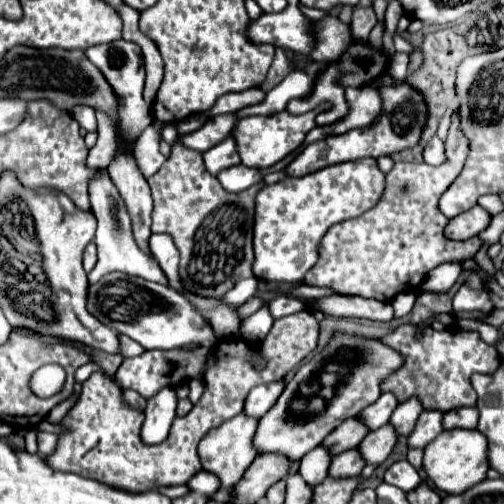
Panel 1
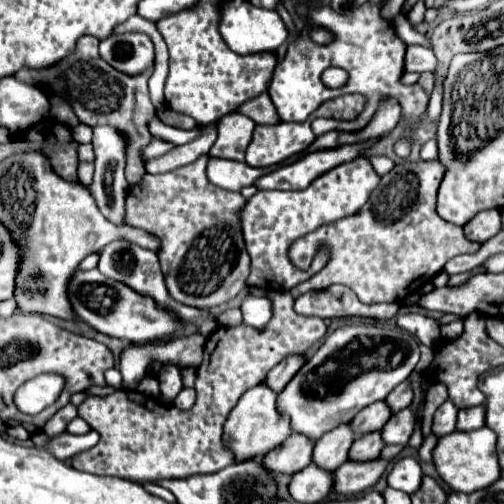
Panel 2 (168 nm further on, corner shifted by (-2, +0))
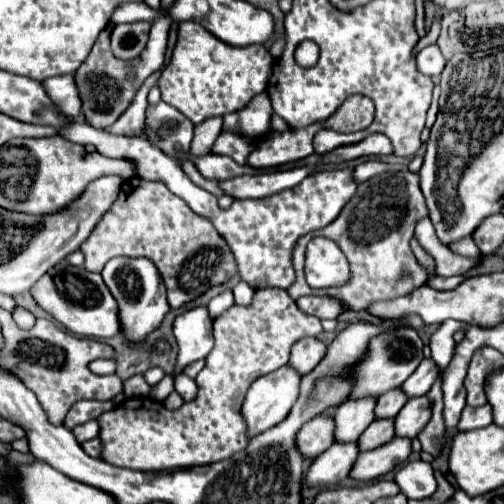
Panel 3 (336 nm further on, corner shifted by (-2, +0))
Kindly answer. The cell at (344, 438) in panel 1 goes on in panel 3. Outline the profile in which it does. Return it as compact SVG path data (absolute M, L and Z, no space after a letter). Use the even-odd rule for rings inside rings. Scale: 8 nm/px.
M395 389L395 391L387 391L379 397L377 401L377 407L375 407L375 415L377 419L383 419L383 417L395 417L399 413L399 409L407 403L407 395L403 395L401 389Z

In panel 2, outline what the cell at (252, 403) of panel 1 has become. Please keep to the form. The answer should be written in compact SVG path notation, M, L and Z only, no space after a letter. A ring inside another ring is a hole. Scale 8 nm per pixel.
M291 355L287 359L283 359L283 363L279 363L277 367L273 367L265 379L265 385L271 387L271 391L281 393L285 389L285 385L293 379L293 375L303 367L305 357L303 355Z

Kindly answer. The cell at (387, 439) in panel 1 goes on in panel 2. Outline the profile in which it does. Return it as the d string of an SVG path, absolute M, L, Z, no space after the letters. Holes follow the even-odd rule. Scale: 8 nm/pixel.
M409 407L399 411L399 413L393 413L391 419L381 429L383 443L405 447L411 433L413 433L413 425L415 425L415 417L413 417L413 411Z

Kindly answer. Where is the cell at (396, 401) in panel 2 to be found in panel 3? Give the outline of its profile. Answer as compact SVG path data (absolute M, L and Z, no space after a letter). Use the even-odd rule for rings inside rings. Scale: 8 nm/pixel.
M423 359L415 369L415 373L401 385L401 389L407 393L407 397L427 395L427 391L433 387L439 375L441 375L441 369L435 365L435 361Z

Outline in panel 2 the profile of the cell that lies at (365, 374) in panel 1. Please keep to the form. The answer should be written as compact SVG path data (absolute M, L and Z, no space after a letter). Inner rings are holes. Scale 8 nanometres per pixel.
M343 325L337 327L331 335L325 337L323 345L307 359L305 367L301 367L295 377L289 381L289 385L277 395L277 407L281 415L287 415L291 421L291 433L299 433L299 435L307 435L311 441L317 441L321 435L325 435L327 431L349 423L363 407L375 403L375 401L383 401L389 391L403 383L411 371L415 369L419 361L419 341L401 329L387 329L387 327L373 327L373 325ZM365 337L373 343L377 343L377 349L381 345L381 353L379 361L375 367L371 367L369 371L361 371L359 373L359 349L353 349L353 345L359 345L359 341L365 341Z

